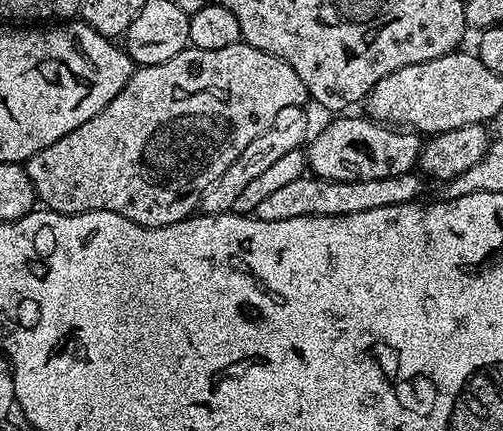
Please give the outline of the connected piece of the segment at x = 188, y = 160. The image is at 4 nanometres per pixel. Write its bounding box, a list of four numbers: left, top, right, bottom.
[24,43,307,227]

